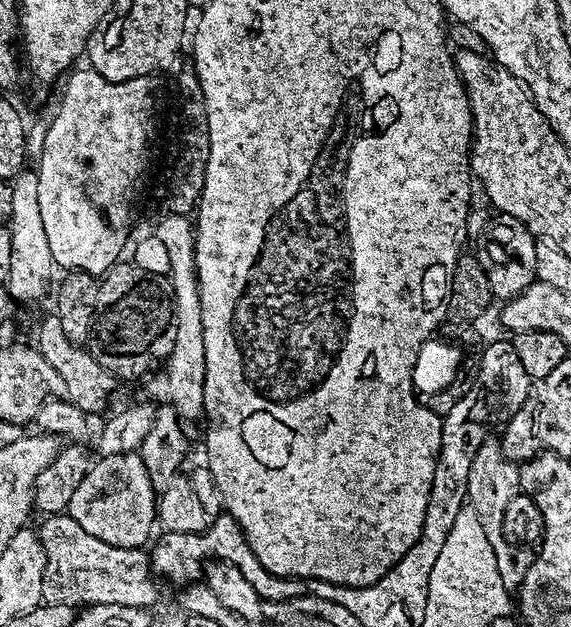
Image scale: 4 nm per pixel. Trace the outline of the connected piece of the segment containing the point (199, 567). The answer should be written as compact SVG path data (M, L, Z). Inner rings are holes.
M221 514L213 517L212 523L205 532L162 532L159 540L153 541L154 549L149 549L150 567L155 577L163 576L166 580L171 580L174 584L189 585L197 581L203 575L204 563L202 560L225 562L234 564L245 581L256 590L256 594L263 602L283 601L286 597L285 579L271 575L266 568L260 566L260 562L252 554L246 539L238 531L238 523L228 514Z

